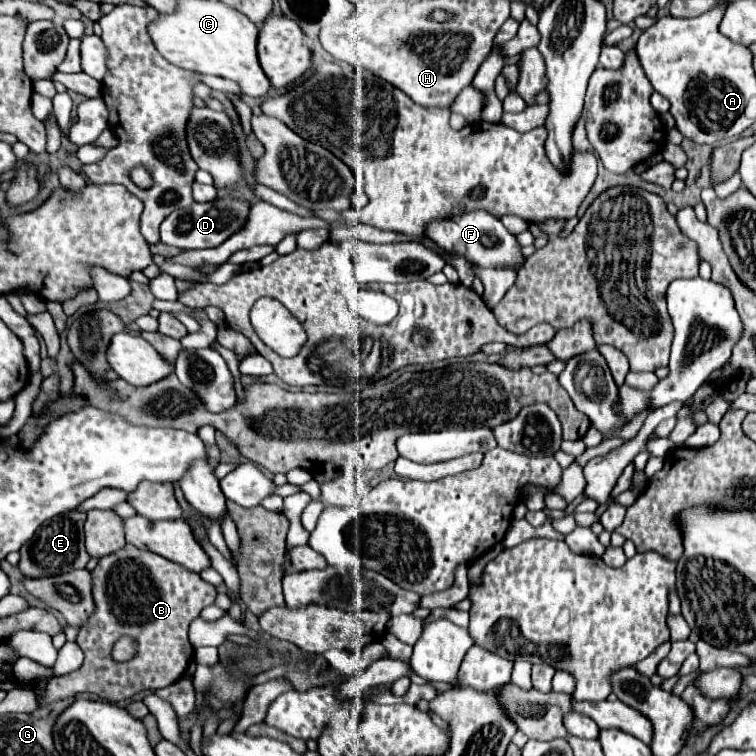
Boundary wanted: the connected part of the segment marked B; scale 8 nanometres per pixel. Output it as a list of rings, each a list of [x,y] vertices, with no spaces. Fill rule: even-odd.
[[[131,544],[113,556],[101,558],[91,578],[95,610],[75,640],[85,654],[85,662],[71,674],[49,678],[49,696],[41,700],[41,706],[79,692],[93,692],[103,700],[119,702],[141,690],[153,692],[173,684],[193,660],[193,646],[189,638],[185,638],[185,628],[189,628],[193,618],[197,618],[205,606],[211,606],[217,596],[215,586],[203,582],[199,574],[149,550],[133,548]],[[121,636],[131,636],[139,652],[133,660],[119,664],[111,658],[111,648]]]

